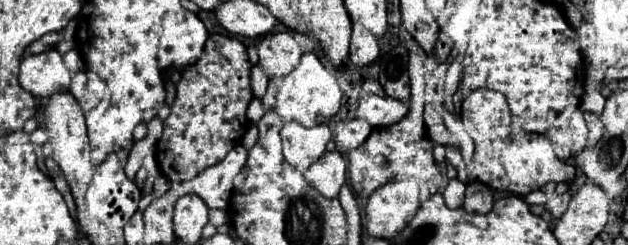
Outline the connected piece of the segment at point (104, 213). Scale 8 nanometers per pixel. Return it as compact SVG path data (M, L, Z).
M111 153L101 165L95 167L95 175L93 175L91 185L87 189L87 195L85 195L87 215L101 221L107 229L123 227L131 219L131 215L137 211L141 195L143 195L141 189L123 173L119 157L115 153Z

